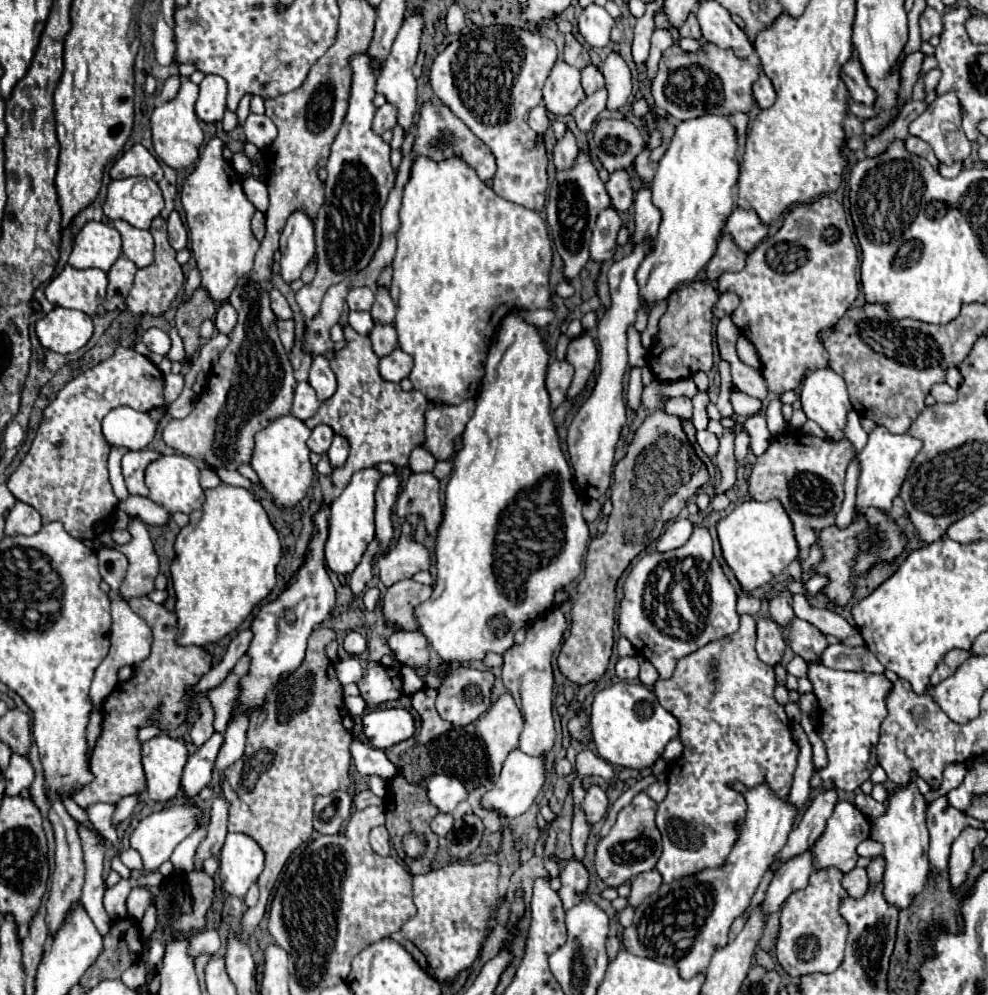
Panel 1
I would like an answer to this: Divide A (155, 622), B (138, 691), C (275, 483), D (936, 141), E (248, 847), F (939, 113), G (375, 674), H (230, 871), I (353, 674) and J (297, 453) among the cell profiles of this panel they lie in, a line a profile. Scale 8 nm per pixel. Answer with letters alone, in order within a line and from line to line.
A B
C J
D F
E H
G
I

